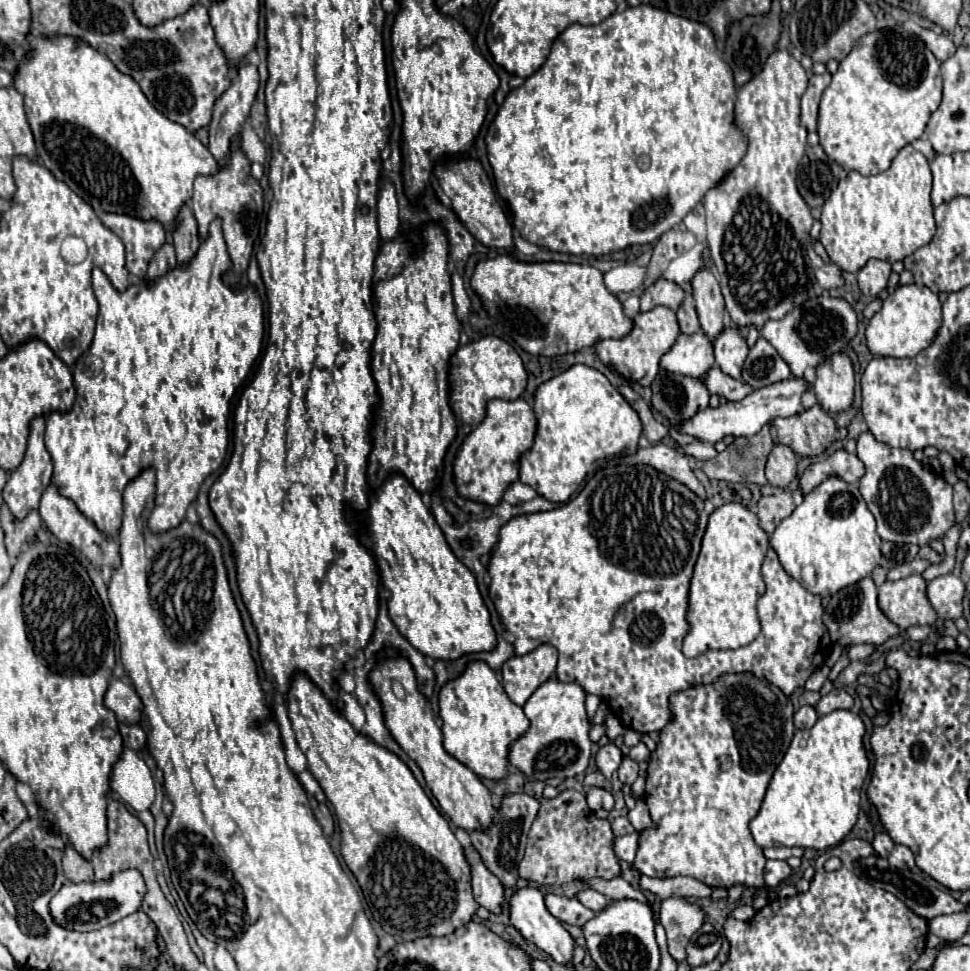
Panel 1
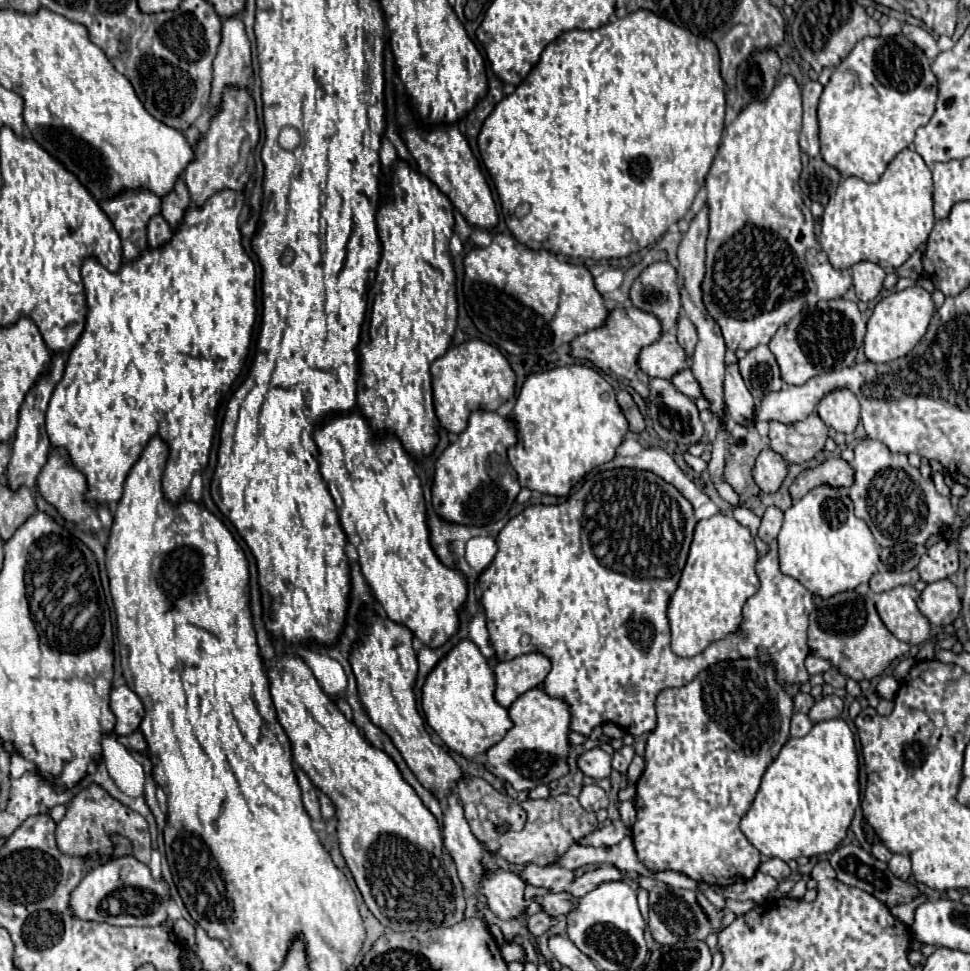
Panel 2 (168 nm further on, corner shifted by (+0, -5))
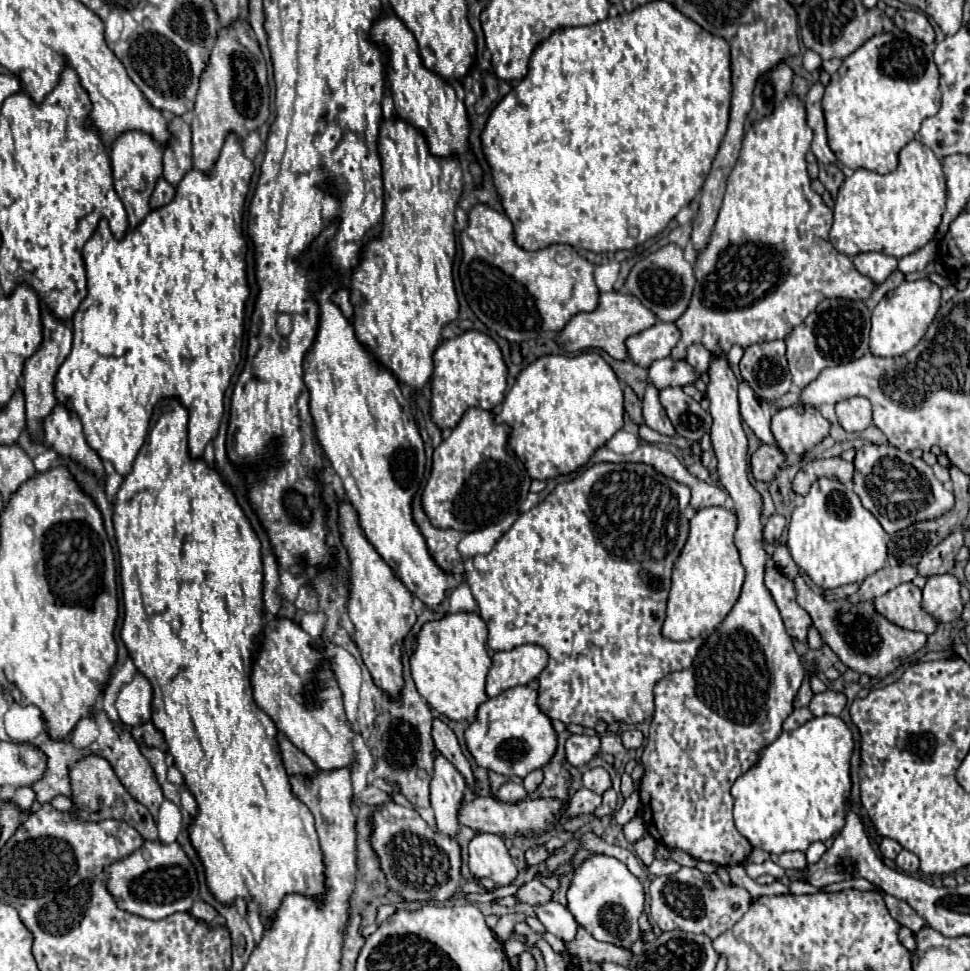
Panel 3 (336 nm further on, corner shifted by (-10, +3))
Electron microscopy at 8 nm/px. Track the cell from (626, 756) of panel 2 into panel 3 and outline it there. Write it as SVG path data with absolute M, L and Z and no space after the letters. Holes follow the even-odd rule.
M628 730L622 734L622 744L626 748L640 748L642 742L644 742L644 736L640 730Z

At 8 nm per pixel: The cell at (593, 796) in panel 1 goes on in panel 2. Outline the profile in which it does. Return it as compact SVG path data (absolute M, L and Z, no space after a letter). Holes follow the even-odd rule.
M596 784L584 786L582 792L580 792L580 796L578 796L578 800L580 800L582 808L588 810L588 812L598 812L600 808L608 808L608 796L606 796L606 792L600 786L596 786Z

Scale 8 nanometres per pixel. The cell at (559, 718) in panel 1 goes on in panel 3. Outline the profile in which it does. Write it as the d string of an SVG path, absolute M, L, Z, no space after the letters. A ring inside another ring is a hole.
M514 686L482 702L474 722L464 730L464 740L478 766L504 776L516 774L524 778L532 770L548 764L556 752L556 732L550 718L536 706L536 690L528 686Z

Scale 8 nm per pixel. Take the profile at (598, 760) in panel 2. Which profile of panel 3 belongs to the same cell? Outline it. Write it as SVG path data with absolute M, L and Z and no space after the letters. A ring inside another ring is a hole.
M570 734L566 740L566 760L572 766L584 766L588 764L600 748L598 736L582 736L582 734Z

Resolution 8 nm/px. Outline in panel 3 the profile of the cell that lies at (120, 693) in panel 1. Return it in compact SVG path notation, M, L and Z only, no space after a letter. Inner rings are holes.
M138 672L130 684L124 684L120 696L116 700L116 710L120 720L134 728L152 718L152 686L150 682Z

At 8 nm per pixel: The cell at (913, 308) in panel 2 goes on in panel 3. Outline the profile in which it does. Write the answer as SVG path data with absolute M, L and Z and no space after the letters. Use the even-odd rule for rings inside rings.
M904 280L896 290L890 290L872 310L870 352L874 356L900 356L912 350L926 334L940 308L940 288L930 280Z

